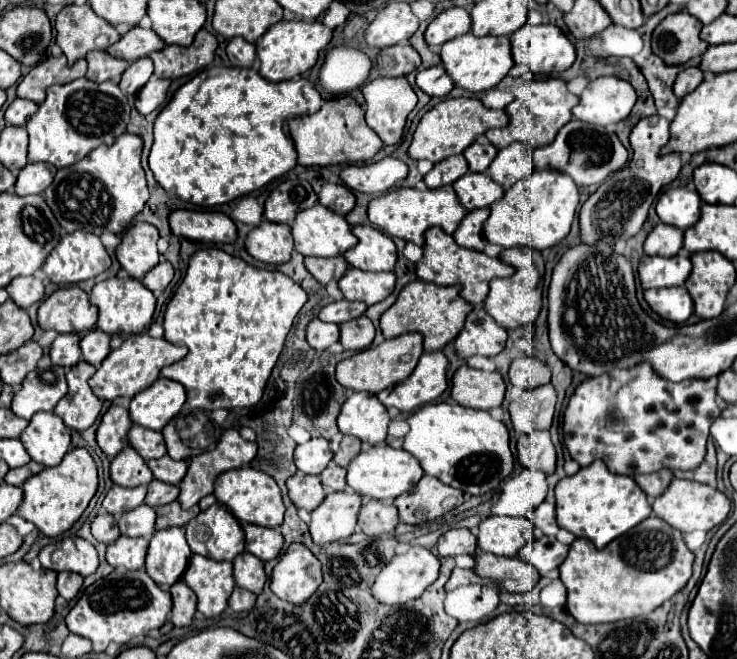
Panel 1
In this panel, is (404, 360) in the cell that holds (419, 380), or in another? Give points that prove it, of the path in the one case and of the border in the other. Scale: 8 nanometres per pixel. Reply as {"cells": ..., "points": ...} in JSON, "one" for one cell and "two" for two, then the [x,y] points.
{"cells":"two","points":[[376,395],[388,387],[403,383],[410,377],[416,365],[418,365],[420,357],[425,352]]}

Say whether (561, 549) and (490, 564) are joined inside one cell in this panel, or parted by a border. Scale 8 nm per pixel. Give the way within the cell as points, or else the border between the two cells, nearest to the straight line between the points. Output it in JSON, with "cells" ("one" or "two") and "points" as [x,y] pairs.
{"cells":"two","points":[[518,556],[522,561],[534,565],[540,572],[540,575],[543,576]]}

